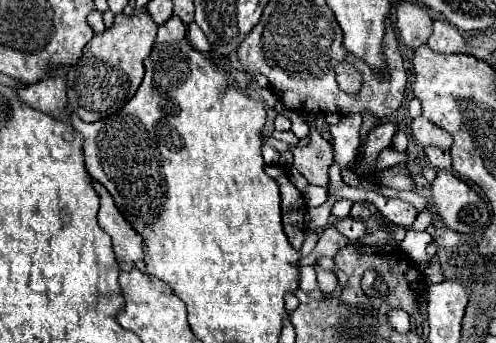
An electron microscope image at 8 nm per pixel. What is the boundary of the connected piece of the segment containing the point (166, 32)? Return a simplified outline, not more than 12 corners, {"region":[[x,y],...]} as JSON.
{"region":[[179,16],[159,26],[157,42],[177,42],[185,38],[187,26]]}

